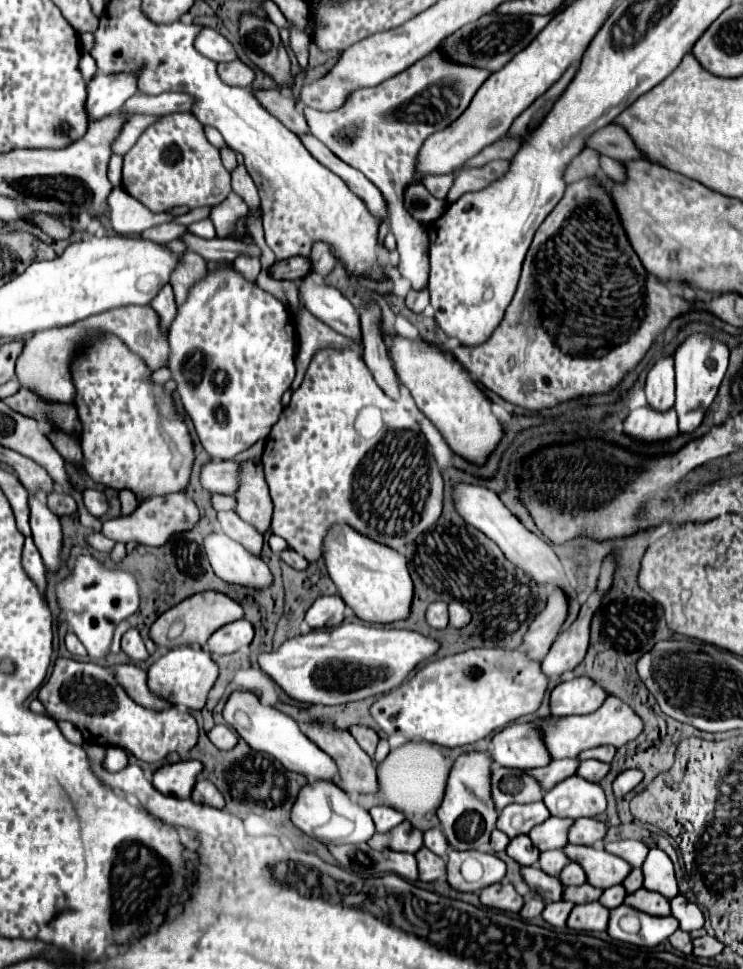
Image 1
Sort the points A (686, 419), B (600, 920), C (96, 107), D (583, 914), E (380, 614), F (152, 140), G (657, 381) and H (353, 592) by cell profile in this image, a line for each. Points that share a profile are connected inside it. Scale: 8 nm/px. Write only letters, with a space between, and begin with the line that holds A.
A
B D
C
E H
F
G

